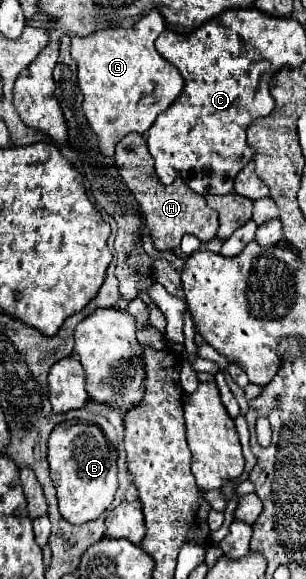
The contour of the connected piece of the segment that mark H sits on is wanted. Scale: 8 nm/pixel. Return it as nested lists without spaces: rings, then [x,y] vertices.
[[[139,133],[125,135],[115,147],[115,161],[119,175],[123,177],[127,189],[135,195],[141,213],[145,217],[145,225],[153,237],[155,249],[173,251],[179,247],[183,235],[195,235],[201,241],[211,241],[217,233],[217,213],[207,207],[205,199],[195,193],[183,179],[175,179],[171,185],[163,185],[153,169],[153,157],[147,149],[145,137]]]

